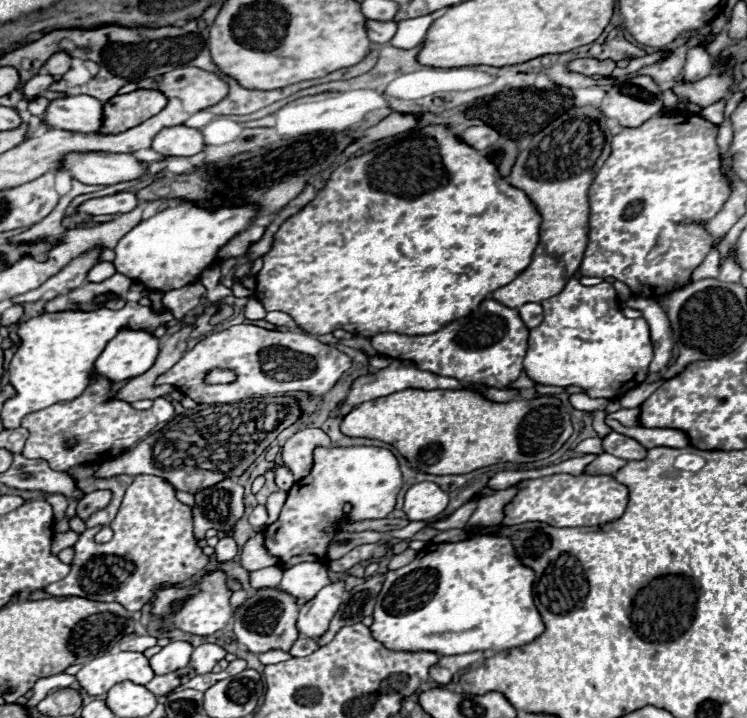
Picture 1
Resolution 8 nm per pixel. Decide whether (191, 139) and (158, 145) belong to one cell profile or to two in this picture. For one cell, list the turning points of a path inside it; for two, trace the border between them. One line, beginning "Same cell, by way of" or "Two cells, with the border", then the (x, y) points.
Same cell, by way of (174, 143)

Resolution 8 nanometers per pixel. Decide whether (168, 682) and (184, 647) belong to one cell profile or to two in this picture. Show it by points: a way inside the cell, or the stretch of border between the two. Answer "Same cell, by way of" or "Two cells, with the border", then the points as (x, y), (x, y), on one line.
Two cells, with the border (155, 675), (161, 676), (164, 674), (169, 674), (170, 672), (181, 670), (182, 668), (185, 668), (187, 665), (189, 665)

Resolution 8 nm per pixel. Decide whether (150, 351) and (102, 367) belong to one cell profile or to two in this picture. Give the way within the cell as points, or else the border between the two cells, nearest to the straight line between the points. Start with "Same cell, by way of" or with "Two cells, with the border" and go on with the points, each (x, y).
Same cell, by way of (109, 355)

